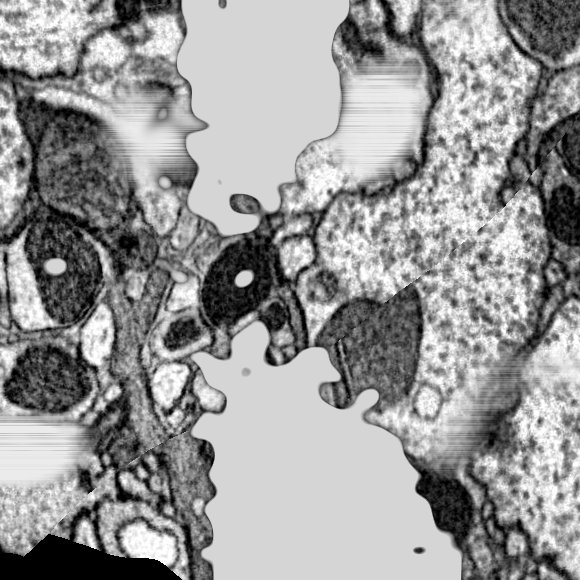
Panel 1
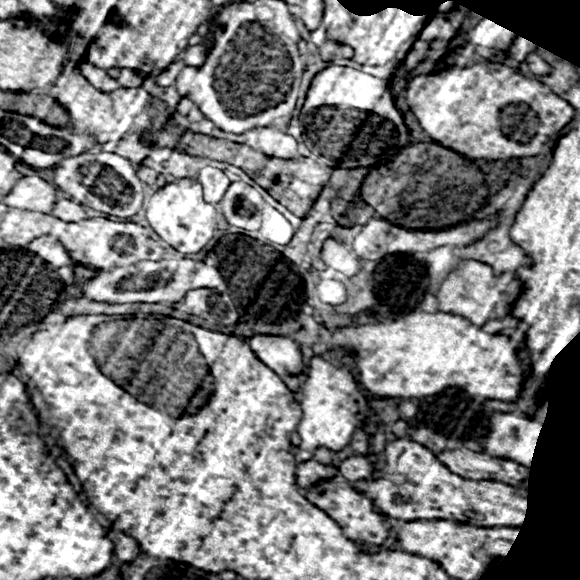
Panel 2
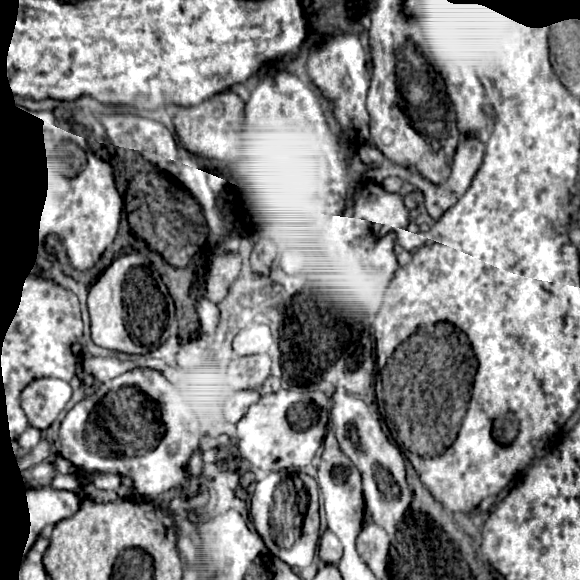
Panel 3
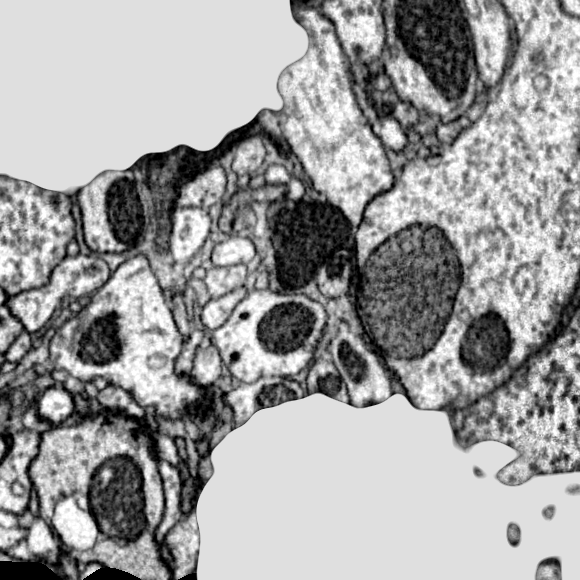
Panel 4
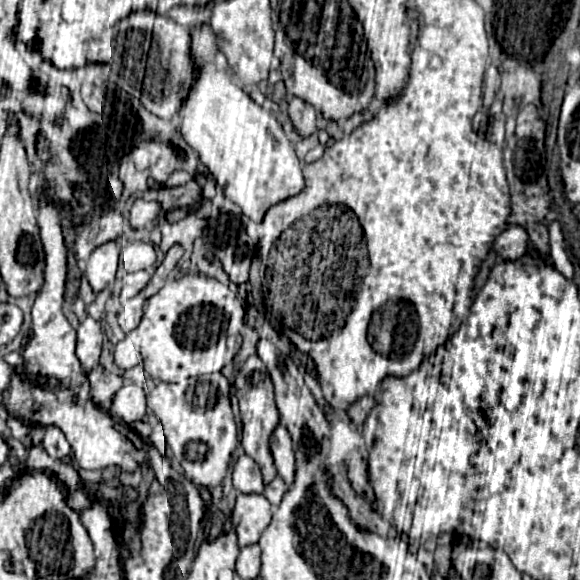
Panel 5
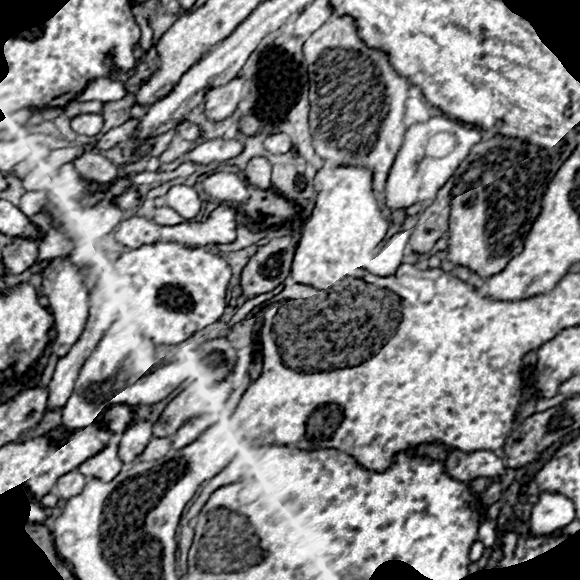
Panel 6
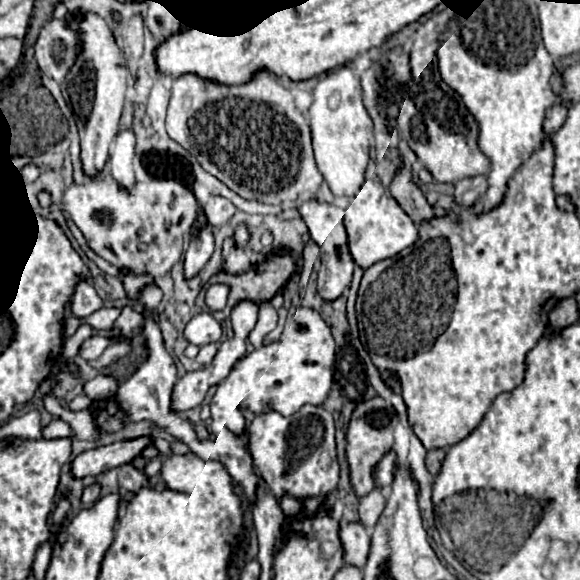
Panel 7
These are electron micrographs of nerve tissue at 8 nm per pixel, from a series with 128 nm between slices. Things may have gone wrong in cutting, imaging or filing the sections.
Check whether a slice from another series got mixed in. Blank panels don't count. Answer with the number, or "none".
none

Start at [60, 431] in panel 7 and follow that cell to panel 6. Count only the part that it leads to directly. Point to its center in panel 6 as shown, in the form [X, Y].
[31, 203]

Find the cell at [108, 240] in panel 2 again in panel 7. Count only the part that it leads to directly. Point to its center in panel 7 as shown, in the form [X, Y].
[369, 438]

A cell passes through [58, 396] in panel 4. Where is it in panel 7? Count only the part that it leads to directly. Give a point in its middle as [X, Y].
[94, 463]

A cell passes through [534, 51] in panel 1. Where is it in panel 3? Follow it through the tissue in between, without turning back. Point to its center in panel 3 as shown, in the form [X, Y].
[578, 36]

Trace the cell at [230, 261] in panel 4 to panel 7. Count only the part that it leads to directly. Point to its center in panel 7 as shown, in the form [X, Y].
[204, 330]

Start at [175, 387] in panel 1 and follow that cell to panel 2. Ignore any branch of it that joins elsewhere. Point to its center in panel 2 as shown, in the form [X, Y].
[214, 184]

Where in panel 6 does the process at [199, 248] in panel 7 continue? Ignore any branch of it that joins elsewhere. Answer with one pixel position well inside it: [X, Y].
[223, 150]

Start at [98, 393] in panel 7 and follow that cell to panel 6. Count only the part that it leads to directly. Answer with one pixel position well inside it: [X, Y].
[95, 167]

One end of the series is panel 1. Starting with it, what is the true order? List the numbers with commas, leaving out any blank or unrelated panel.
1, 2, 3, 4, 5, 6, 7

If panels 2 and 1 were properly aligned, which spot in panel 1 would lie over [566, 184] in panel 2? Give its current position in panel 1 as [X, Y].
[20, 43]

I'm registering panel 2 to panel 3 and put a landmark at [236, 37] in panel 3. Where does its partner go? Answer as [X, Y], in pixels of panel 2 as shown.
[545, 349]

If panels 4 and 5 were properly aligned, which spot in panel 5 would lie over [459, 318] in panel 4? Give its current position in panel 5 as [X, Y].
[373, 305]

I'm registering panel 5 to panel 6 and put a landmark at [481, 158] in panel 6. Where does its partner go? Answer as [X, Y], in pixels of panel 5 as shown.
[280, 0]

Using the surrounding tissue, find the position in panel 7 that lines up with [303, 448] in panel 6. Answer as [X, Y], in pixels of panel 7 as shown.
[488, 414]

